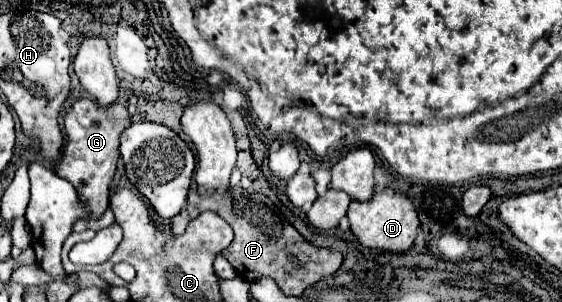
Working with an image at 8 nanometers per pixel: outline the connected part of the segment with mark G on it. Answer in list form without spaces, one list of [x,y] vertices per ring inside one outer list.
[[[79,99],[65,113],[65,145],[55,173],[73,183],[79,197],[89,205],[93,219],[99,219],[109,207],[109,185],[113,181],[119,159],[119,135],[129,123],[131,115],[121,103],[99,107],[91,99]]]

